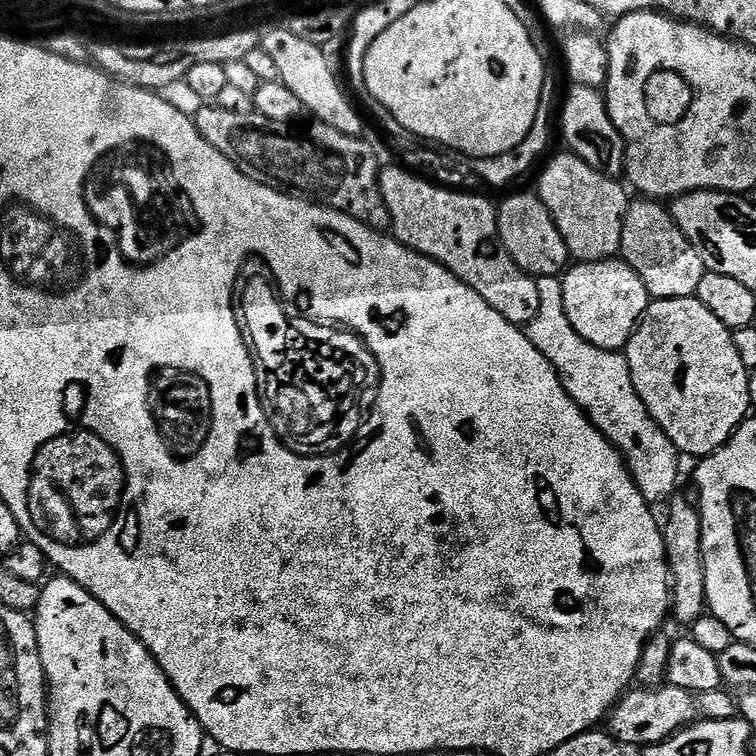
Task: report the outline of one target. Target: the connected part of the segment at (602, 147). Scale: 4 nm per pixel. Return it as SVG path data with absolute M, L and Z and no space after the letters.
M572 86L564 100L564 113L560 116L560 128L564 131L564 140L568 143L567 151L582 158L594 170L604 176L620 178L625 175L625 143L622 134L614 126L608 113L608 101L600 96L595 87Z

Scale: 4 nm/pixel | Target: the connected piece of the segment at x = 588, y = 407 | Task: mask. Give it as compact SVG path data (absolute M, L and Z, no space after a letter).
M541 276L536 280L536 285L538 286L538 314L526 325L530 342L534 342L534 346L538 346L538 350L542 350L542 354L546 354L549 362L556 367L556 373L560 376L566 394L574 398L574 402L590 418L590 422L594 422L598 431L620 451L620 455L628 463L628 469L638 490L642 490L642 494L649 502L664 499L667 501L677 491L676 483L680 480L682 454L676 449L674 442L670 442L662 426L654 422L638 390L634 390L634 378L627 355L623 351L602 350L586 342L586 338L582 338L582 334L578 334L578 330L570 326L570 318L566 318L564 286L560 276Z

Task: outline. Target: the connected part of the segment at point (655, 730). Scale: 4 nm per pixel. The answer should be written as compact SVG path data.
M665 682L658 688L636 686L625 691L606 717L606 730L618 743L625 746L633 744L637 750L643 750L652 744L669 740L674 733L695 724L697 719L695 695L682 690L682 686Z

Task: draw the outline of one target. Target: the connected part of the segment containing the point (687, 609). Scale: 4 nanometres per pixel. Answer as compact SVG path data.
M676 494L671 497L672 509L668 517L663 517L664 549L668 559L668 574L672 590L670 612L680 624L695 625L705 615L708 599L706 598L706 574L704 573L704 555L702 554L702 522L700 510L686 497Z

